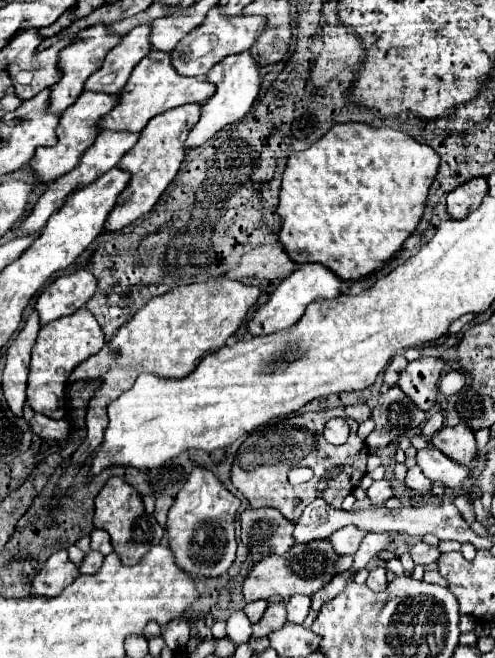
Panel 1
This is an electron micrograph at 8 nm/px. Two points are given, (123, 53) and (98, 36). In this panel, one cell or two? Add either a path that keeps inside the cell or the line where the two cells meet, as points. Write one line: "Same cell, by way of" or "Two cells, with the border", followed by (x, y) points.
Two cells, with the border (84, 91), (85, 81), (103, 64), (107, 53), (118, 45), (121, 37)

